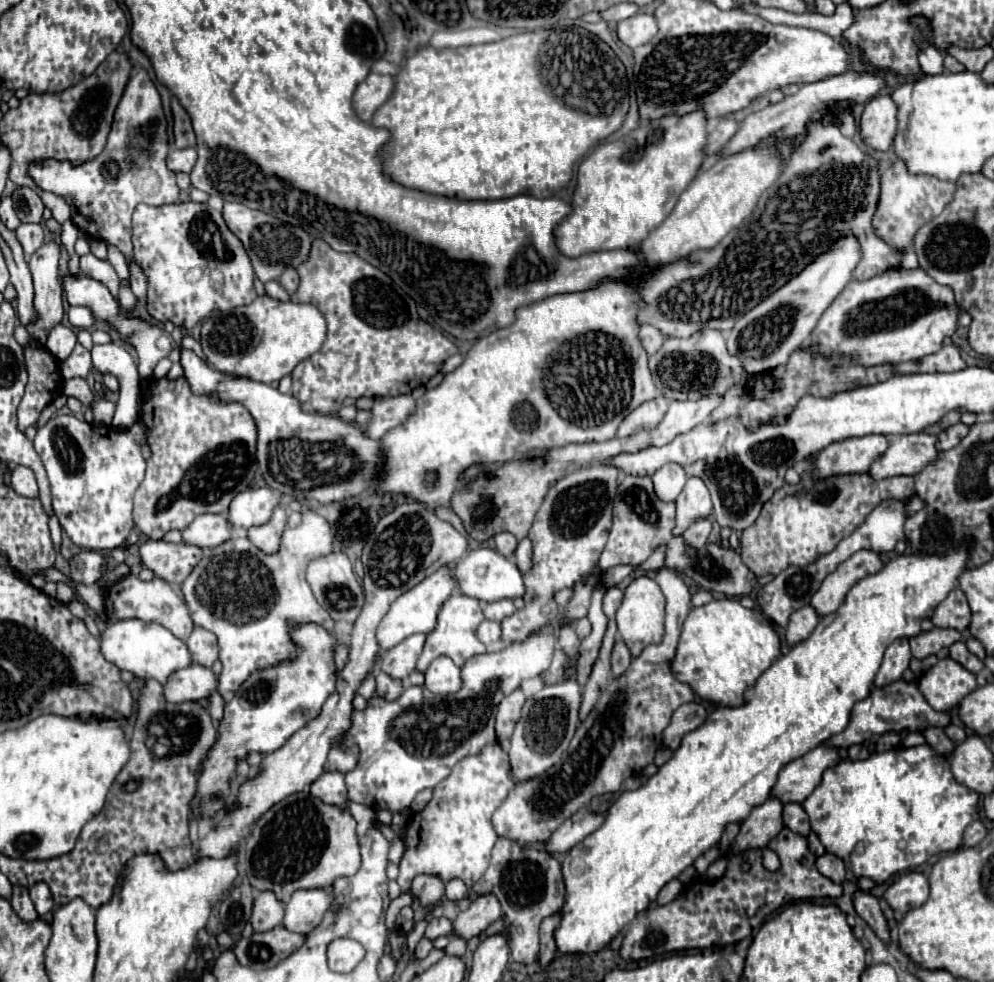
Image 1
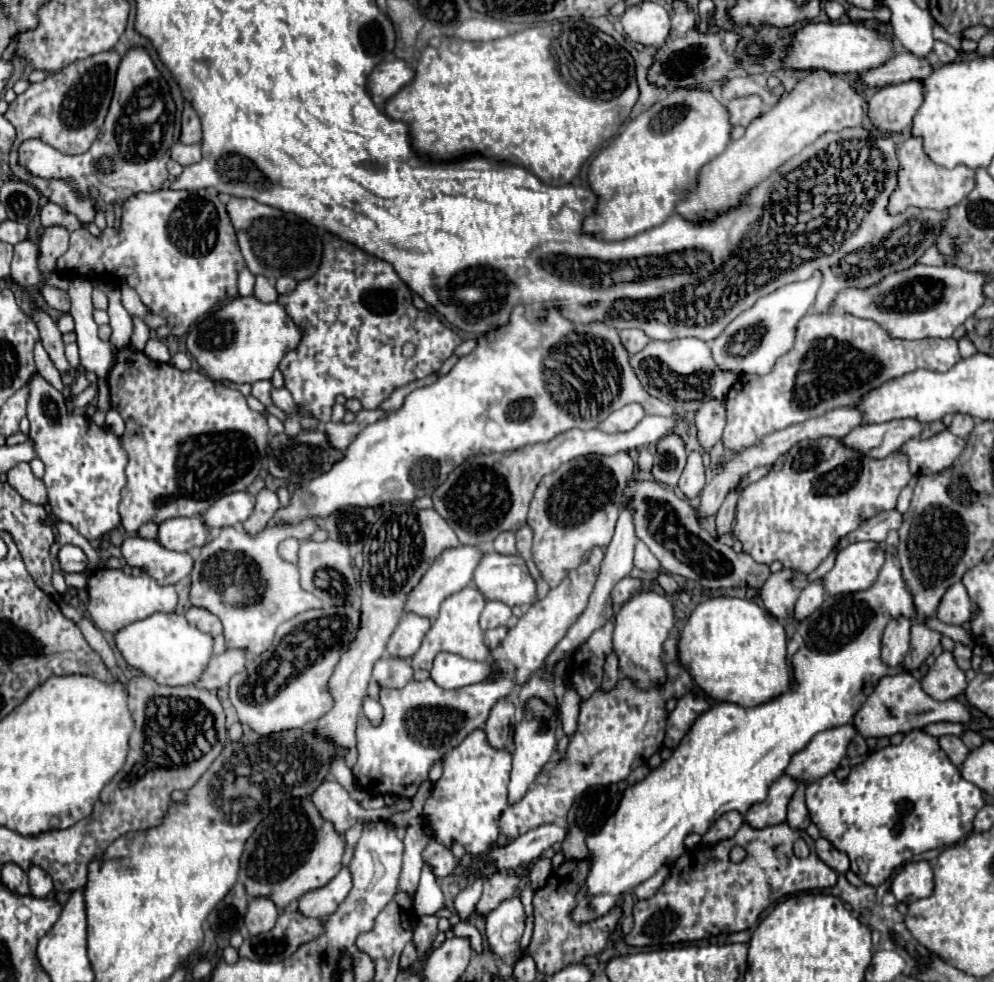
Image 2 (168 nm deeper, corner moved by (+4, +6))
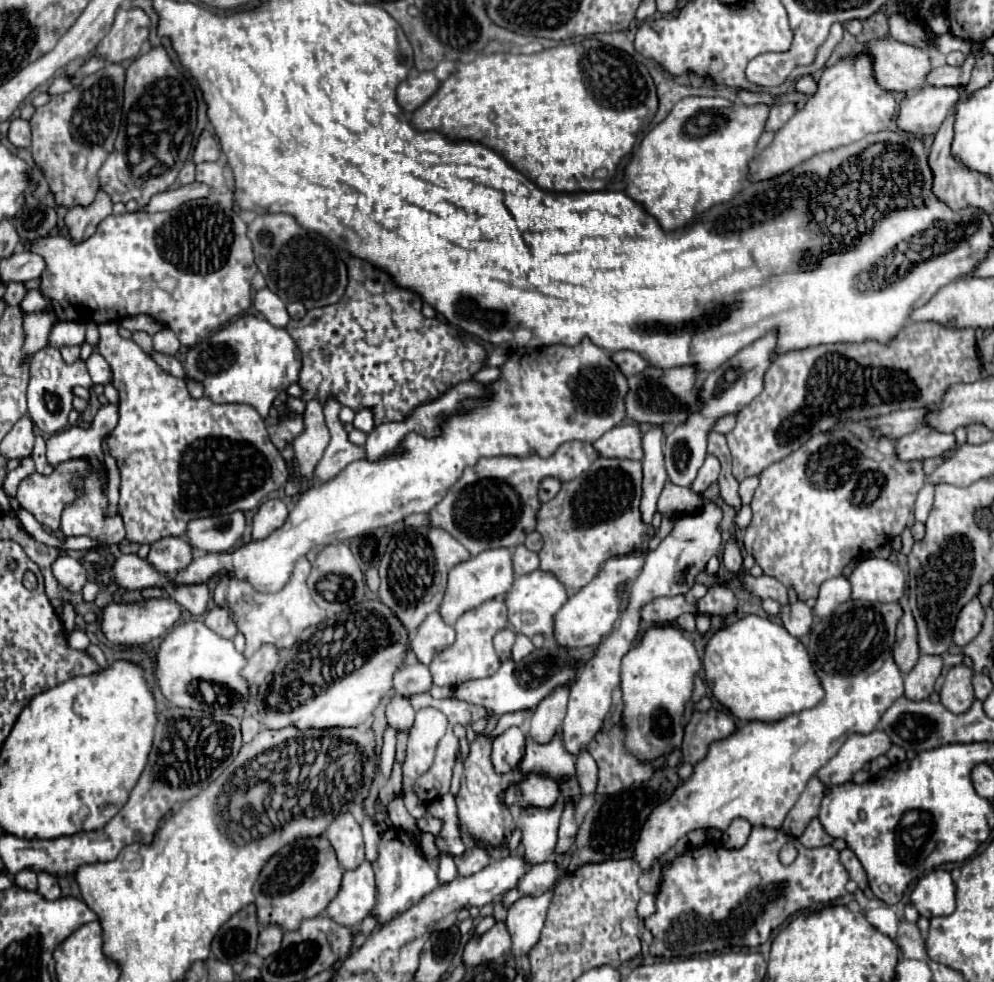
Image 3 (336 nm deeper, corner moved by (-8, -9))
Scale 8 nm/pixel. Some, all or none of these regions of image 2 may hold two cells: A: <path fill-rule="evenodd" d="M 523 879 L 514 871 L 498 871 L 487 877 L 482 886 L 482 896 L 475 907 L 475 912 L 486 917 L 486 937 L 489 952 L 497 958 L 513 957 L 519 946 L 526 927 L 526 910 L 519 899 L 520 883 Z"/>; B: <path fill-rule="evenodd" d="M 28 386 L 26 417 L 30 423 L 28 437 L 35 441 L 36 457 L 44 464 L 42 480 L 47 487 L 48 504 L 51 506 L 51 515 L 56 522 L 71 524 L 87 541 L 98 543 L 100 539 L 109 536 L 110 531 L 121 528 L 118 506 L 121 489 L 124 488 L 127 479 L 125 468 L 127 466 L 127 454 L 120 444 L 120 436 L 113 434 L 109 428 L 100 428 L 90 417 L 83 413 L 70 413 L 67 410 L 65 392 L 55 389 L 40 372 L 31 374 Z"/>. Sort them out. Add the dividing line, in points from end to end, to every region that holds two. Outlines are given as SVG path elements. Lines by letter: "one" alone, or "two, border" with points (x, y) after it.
A: two, border (516, 896), (503, 899), (486, 916)
B: one

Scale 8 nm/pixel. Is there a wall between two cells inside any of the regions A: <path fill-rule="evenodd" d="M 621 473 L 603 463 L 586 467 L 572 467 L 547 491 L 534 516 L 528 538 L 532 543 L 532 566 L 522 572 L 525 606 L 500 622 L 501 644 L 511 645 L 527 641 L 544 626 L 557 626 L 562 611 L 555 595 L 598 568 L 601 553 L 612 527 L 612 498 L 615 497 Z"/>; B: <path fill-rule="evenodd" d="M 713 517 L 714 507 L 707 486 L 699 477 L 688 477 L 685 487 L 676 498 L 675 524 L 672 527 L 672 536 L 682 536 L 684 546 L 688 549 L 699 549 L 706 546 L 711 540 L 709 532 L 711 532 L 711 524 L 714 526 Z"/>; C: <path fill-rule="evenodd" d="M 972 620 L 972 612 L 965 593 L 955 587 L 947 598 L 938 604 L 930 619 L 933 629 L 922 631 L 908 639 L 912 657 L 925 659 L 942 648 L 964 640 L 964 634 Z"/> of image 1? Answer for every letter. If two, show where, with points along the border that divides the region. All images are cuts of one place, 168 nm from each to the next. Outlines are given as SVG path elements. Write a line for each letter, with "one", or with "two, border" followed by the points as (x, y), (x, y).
A: one
B: two, border (712, 519), (706, 518), (696, 521), (683, 535)
C: two, border (934, 627), (954, 627), (963, 634)

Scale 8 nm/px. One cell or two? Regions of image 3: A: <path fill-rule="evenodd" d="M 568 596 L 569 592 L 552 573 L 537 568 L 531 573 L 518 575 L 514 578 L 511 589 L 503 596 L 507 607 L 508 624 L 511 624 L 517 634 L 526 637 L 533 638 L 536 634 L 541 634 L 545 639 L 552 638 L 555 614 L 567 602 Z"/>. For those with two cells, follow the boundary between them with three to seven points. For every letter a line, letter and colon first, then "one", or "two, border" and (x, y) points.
A: one

